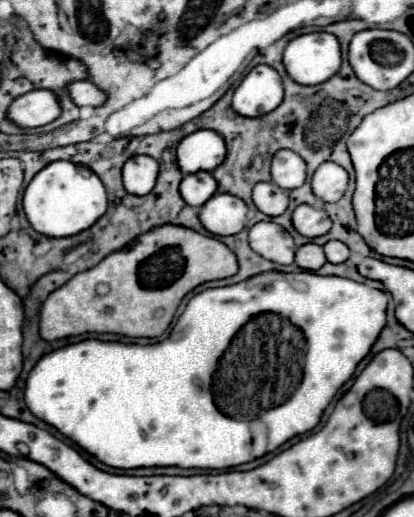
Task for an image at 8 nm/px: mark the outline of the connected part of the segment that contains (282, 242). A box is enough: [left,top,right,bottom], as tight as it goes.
[249,222,297,264]

